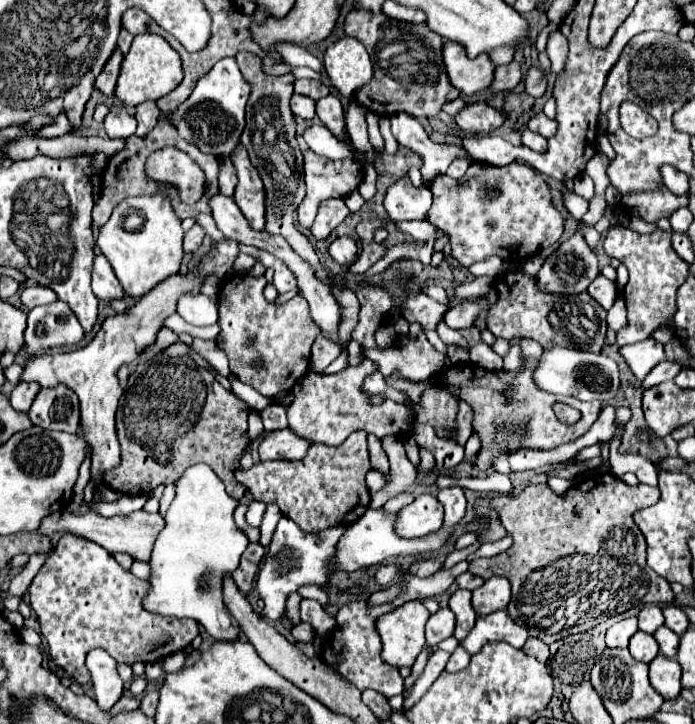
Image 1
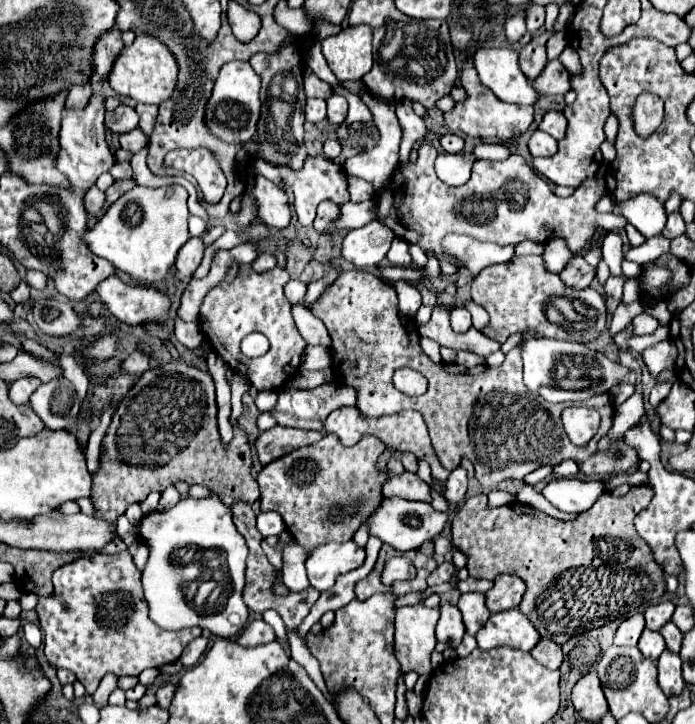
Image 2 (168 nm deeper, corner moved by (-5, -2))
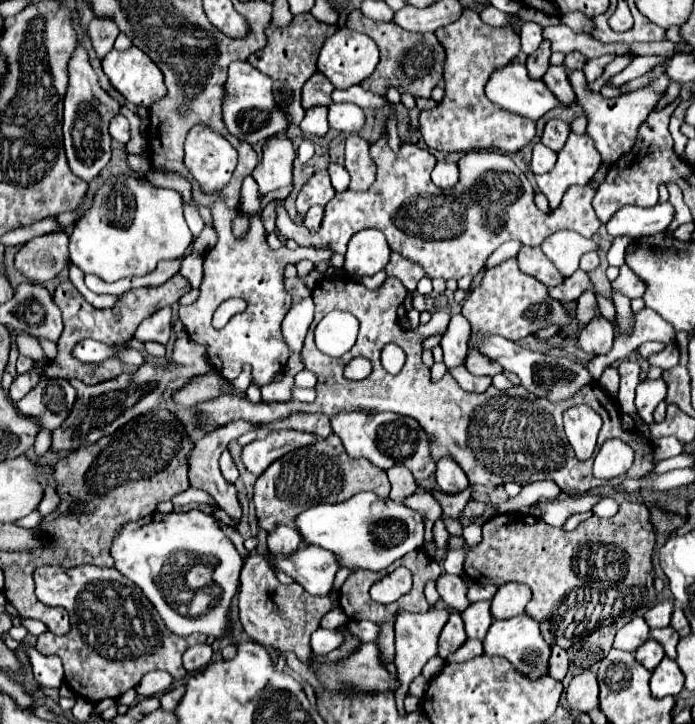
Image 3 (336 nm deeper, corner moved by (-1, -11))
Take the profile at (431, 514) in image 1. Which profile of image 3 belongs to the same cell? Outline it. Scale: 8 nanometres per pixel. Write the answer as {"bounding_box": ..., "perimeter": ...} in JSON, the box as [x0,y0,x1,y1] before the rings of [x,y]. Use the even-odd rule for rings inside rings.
{"bounding_box":[296,493,424,571],"perimeter":[[[358,493],[338,505],[320,503],[296,517],[296,529],[302,543],[316,545],[336,555],[340,567],[382,571],[406,553],[420,549],[424,543],[424,521],[420,513],[404,503],[380,499],[376,493]]]}

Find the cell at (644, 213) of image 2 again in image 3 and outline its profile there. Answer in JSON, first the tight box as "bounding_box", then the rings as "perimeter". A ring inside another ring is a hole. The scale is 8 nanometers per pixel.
{"bounding_box":[606,203,674,239],"perimeter":[[[658,203],[648,209],[626,205],[606,223],[606,229],[612,237],[628,235],[632,239],[638,239],[644,235],[656,235],[666,231],[672,223],[672,215],[674,207],[670,203]]]}

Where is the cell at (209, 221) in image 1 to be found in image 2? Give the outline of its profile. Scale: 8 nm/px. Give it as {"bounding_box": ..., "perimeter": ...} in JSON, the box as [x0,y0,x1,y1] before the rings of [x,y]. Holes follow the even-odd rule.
{"bounding_box":[284,280,306,304],"perimeter":[[[288,280],[286,286],[284,286],[284,294],[286,294],[286,298],[288,298],[292,304],[302,302],[302,298],[304,298],[304,294],[306,294],[306,284],[300,282],[300,280]]]}

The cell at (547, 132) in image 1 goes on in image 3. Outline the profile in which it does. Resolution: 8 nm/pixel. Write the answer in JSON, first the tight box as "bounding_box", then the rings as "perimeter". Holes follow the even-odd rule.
{"bounding_box":[542,119,570,151],"perimeter":[[[552,119],[546,123],[544,127],[544,135],[542,135],[542,143],[546,147],[550,147],[552,151],[560,151],[566,145],[566,139],[570,135],[570,127],[560,121],[560,119]]]}

